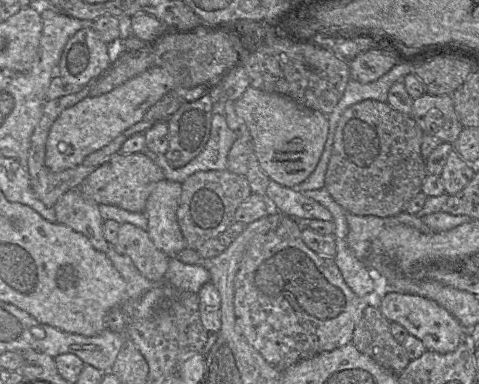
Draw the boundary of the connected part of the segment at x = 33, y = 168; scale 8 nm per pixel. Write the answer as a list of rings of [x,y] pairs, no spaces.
[[[88,83],[82,88],[81,91],[77,93],[47,101],[43,107],[43,112],[39,123],[35,127],[31,136],[28,155],[28,173],[30,185],[35,195],[45,204],[45,206],[49,208],[52,208],[64,193],[73,188],[79,188],[84,179],[96,169],[96,167],[93,166],[84,166],[83,164],[80,164],[73,168],[54,172],[45,165],[46,142],[51,126],[63,110],[74,106],[75,104],[88,97],[91,85],[93,84]]]

